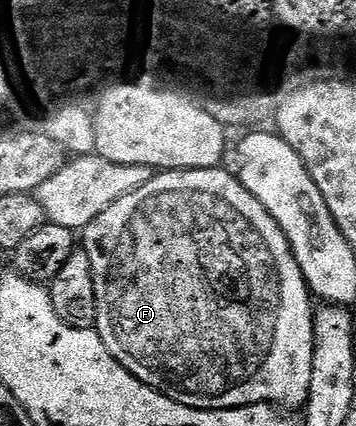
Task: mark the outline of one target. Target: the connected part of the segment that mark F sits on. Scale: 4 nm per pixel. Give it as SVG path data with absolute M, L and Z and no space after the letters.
M224 166L164 170L153 175L152 180L146 182L146 186L142 186L142 190L126 194L126 198L118 198L114 206L102 210L102 214L98 214L94 222L82 229L82 250L90 258L94 274L98 331L104 337L104 344L112 357L143 384L150 386L155 392L161 392L175 404L201 410L245 408L251 404L267 404L279 406L281 409L303 409L307 405L314 350L313 297L294 258L290 242L278 226L278 222L274 222L266 206L262 206L262 202L258 202L258 198L254 198L254 194L246 190L243 182L233 173L231 176Z

